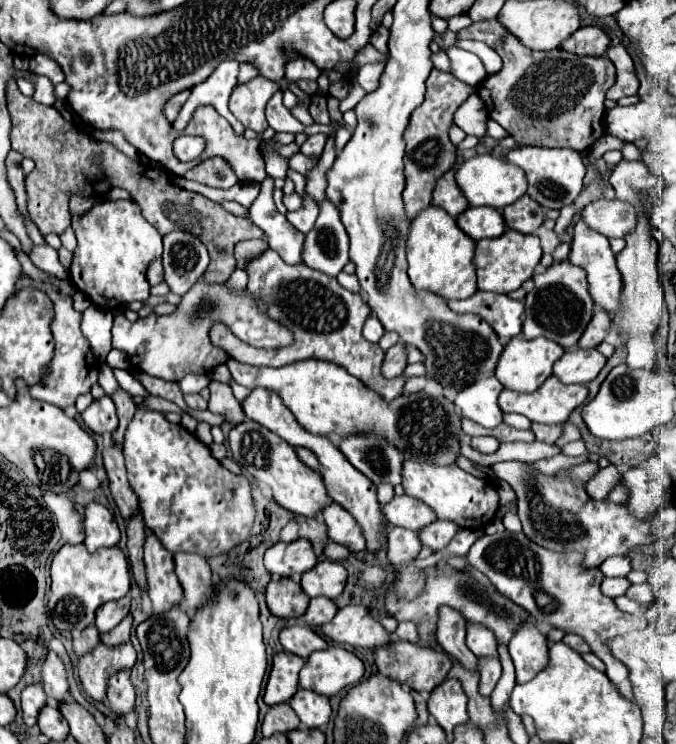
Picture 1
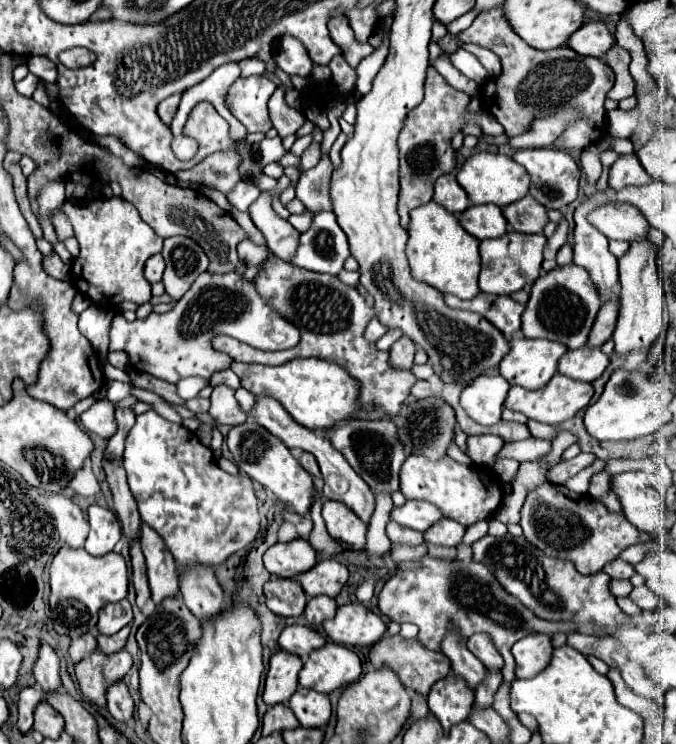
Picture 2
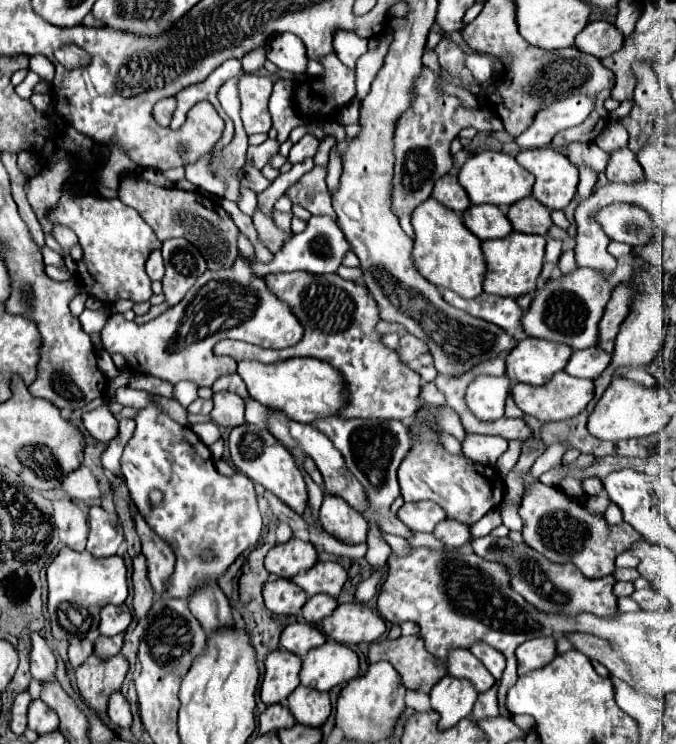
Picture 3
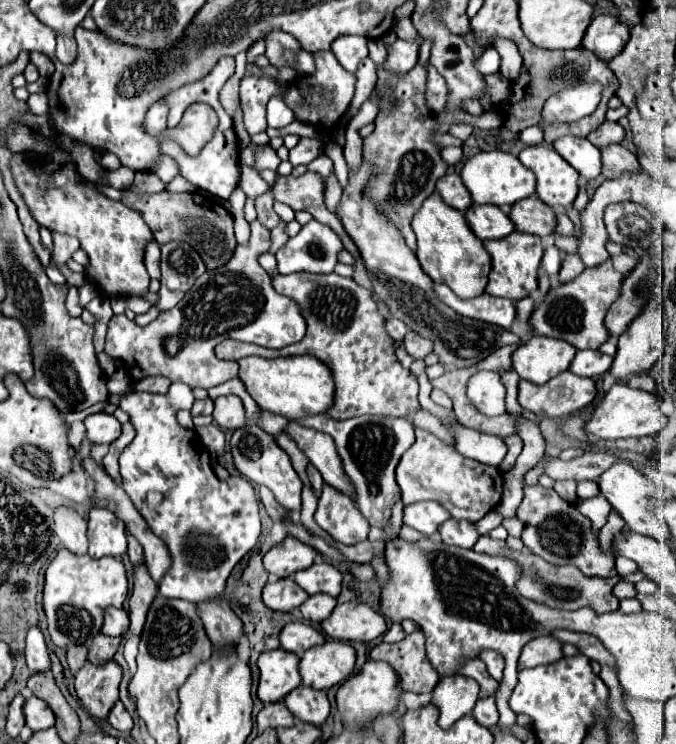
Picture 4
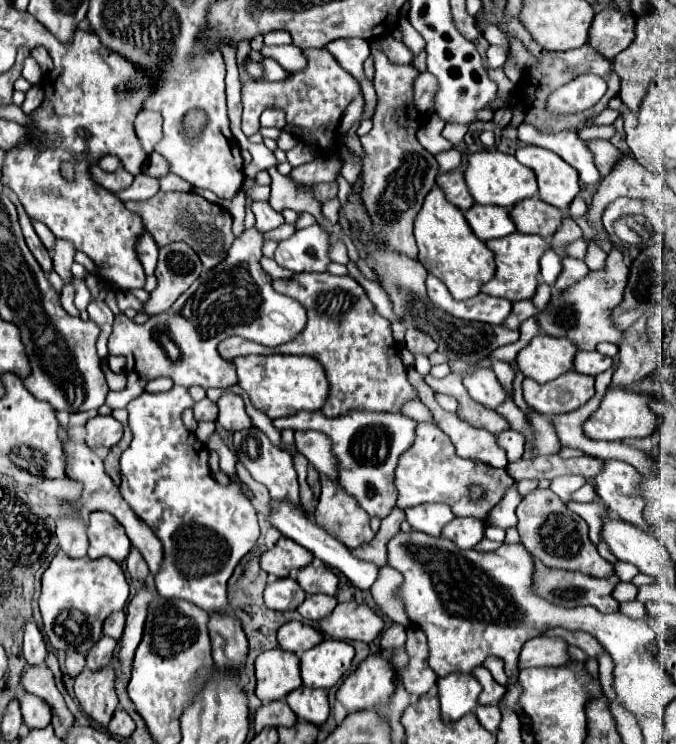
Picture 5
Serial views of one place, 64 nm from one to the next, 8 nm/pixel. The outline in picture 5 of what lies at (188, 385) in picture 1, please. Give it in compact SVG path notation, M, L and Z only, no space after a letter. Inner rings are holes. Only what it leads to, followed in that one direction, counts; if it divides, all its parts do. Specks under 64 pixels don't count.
M174 384L168 392L144 392L126 406L128 426L134 438L128 450L124 450L120 456L120 492L124 500L130 504L130 508L162 540L164 562L154 578L158 594L164 598L188 600L206 612L226 612L226 582L232 576L236 564L242 560L242 556L246 556L254 548L260 536L260 526L256 508L252 506L244 486L234 482L234 488L230 488L218 484L212 478L212 472L208 468L208 448L200 440L196 440L196 436L190 430L186 430L186 426L180 420L184 408L192 408L192 404L194 400L190 398L188 390L184 386Z

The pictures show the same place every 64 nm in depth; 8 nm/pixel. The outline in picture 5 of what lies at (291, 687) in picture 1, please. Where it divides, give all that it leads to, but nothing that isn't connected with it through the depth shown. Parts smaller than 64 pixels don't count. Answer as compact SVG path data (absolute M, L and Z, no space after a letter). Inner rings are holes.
M282 648L266 650L256 658L256 696L262 702L282 700L286 694L302 686L298 656Z

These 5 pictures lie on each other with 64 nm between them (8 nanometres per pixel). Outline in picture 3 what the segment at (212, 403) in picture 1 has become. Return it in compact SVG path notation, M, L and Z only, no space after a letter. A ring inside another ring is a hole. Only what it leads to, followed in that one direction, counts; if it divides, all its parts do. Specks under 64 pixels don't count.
M216 392L212 396L214 408L210 412L212 422L218 426L242 426L244 424L244 402L234 392Z

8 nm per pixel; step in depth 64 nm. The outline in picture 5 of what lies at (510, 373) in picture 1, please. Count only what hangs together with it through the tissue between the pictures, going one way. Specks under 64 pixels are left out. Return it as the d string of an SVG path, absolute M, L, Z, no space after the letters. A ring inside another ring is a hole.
M538 334L530 340L526 348L518 352L516 364L526 378L544 384L572 370L576 352L578 352L576 344L572 344L568 338Z

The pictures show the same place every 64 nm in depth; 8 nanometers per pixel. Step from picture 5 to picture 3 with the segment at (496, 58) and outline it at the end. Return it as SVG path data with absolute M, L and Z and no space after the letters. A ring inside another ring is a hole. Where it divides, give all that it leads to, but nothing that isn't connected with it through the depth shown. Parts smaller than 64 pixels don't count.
M466 54L466 68L472 72L472 76L476 76L478 84L484 84L494 74L494 58Z

